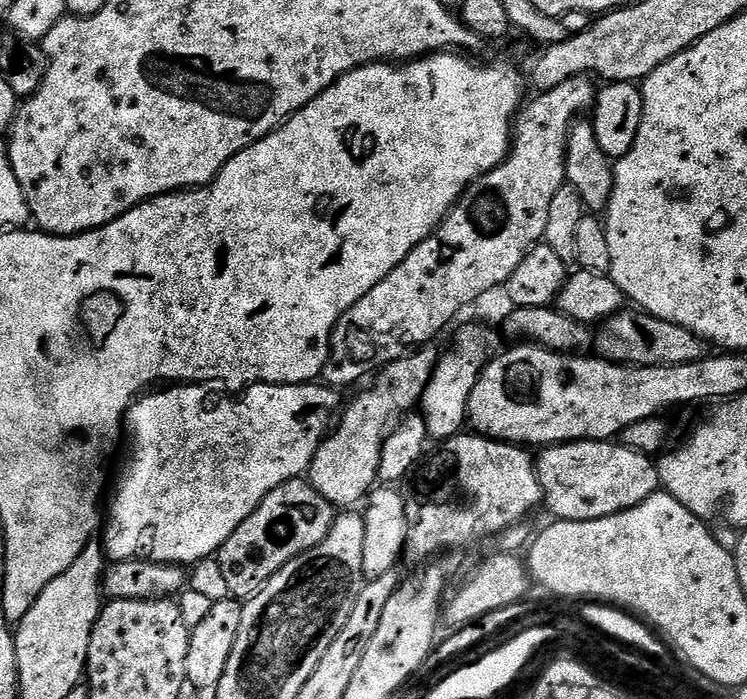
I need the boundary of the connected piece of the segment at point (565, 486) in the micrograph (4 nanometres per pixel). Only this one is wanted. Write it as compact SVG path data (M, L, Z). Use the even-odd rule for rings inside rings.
M574 440L570 444L553 444L551 446L544 446L539 449L538 455L535 457L536 471L540 478L540 485L544 491L544 498L542 501L543 507L549 508L554 515L557 516L557 521L567 522L569 524L581 524L582 522L594 522L601 520L607 516L613 516L619 512L630 510L634 506L638 506L642 502L646 502L646 498L650 498L660 488L660 475L656 469L657 461L651 455L645 455L644 452L637 450L635 447L627 448L624 444L616 444L620 442L613 442L612 440Z

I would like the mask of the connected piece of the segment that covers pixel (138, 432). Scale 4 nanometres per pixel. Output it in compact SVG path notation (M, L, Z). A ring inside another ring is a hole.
M320 382L307 384L249 384L236 401L215 392L215 387L206 384L180 384L168 386L165 392L152 392L141 395L128 410L126 417L126 444L128 440L128 457L124 460L124 469L116 480L116 493L112 496L112 509L108 512L108 529L104 532L102 547L109 561L134 560L142 553L143 559L153 560L155 564L178 564L195 566L201 560L215 557L226 538L254 514L254 510L268 497L291 480L301 479L312 465L314 454L320 449L320 441L324 439L341 407L341 393L331 386Z

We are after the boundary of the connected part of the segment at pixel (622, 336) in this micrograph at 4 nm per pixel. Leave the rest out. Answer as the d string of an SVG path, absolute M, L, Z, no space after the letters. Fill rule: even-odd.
M621 310L603 321L594 336L595 351L603 359L613 360L615 364L631 364L637 368L642 366L666 366L667 364L685 364L698 362L709 355L710 348L700 337L695 336L677 324L666 322L662 318L652 316L643 310Z

